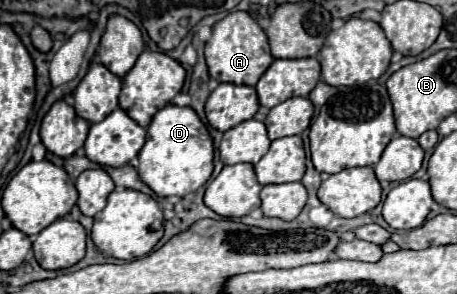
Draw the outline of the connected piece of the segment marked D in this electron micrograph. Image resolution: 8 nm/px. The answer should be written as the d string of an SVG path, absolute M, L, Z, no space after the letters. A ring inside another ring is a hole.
M169 103L153 115L147 127L147 141L137 155L137 161L139 177L159 197L185 197L205 185L213 173L213 139L191 107Z

